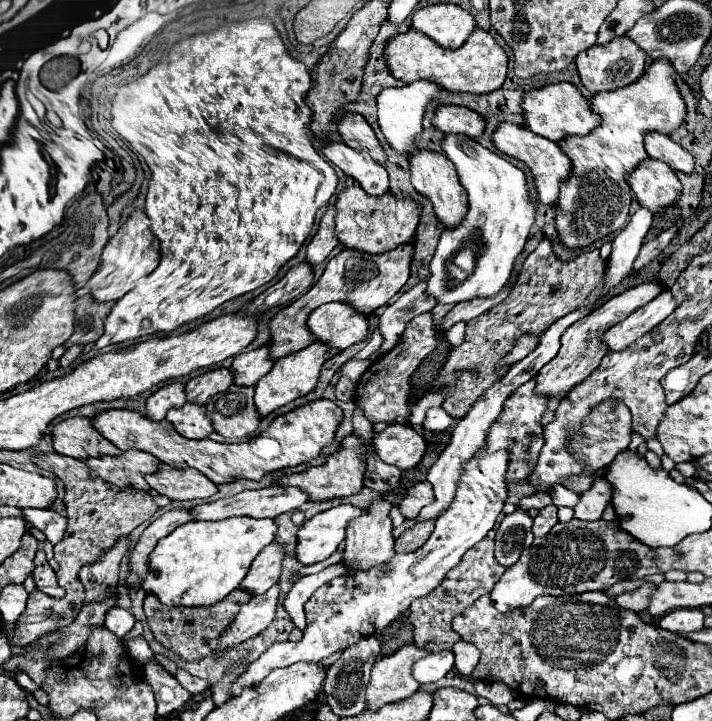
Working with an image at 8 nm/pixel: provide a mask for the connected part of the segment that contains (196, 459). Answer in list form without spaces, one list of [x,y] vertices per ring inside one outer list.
[[[316,400],[306,406],[300,406],[292,412],[278,416],[260,436],[240,442],[240,444],[224,444],[214,442],[210,438],[204,440],[188,440],[174,432],[172,424],[166,420],[154,422],[132,410],[108,410],[94,416],[94,426],[98,432],[114,442],[120,450],[144,450],[156,456],[160,462],[176,466],[176,468],[196,468],[208,476],[214,484],[228,484],[238,478],[260,480],[264,474],[298,466],[312,458],[318,458],[320,450],[328,446],[334,438],[334,432],[342,420],[342,410],[332,400]]]

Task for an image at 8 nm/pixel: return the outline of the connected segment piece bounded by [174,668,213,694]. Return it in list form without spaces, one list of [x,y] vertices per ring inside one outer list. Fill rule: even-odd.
[[[178,668],[178,670],[176,670],[174,678],[176,678],[176,680],[178,680],[178,682],[188,690],[188,692],[192,692],[192,694],[200,694],[201,692],[213,687],[212,683],[207,680],[196,678],[196,676],[188,674],[188,672],[186,672],[186,670],[182,670],[182,668]]]

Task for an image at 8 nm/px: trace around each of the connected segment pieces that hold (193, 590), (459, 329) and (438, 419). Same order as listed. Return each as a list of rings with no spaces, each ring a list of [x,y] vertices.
[[[224,518],[216,522],[190,522],[160,538],[148,558],[148,574],[140,586],[164,606],[212,606],[228,596],[244,580],[250,564],[262,548],[272,544],[274,520]]]
[[[458,322],[458,324],[454,324],[454,326],[452,326],[452,328],[446,332],[446,340],[450,342],[450,346],[452,346],[452,348],[456,348],[458,344],[462,344],[465,330],[466,323]]]
[[[428,408],[424,418],[424,428],[428,432],[442,432],[442,430],[448,430],[452,422],[454,418],[450,418],[450,414],[444,408]]]

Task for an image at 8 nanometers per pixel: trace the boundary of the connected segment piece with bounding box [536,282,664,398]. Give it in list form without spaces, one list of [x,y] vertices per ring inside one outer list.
[[[644,282],[638,284],[634,288],[628,288],[626,292],[610,298],[604,306],[596,308],[592,314],[588,314],[586,318],[582,318],[580,322],[572,324],[564,334],[562,334],[562,346],[558,356],[554,356],[554,360],[550,360],[550,364],[542,366],[542,370],[536,376],[536,388],[538,394],[546,394],[546,396],[560,396],[564,398],[566,392],[570,392],[570,388],[574,388],[576,384],[580,384],[582,380],[586,380],[590,376],[590,372],[594,372],[600,364],[600,360],[604,358],[604,354],[608,352],[608,346],[600,340],[602,334],[612,328],[614,324],[622,322],[624,318],[628,318],[634,310],[642,308],[644,304],[648,304],[650,300],[654,300],[660,292],[664,292],[664,286],[660,282]]]

